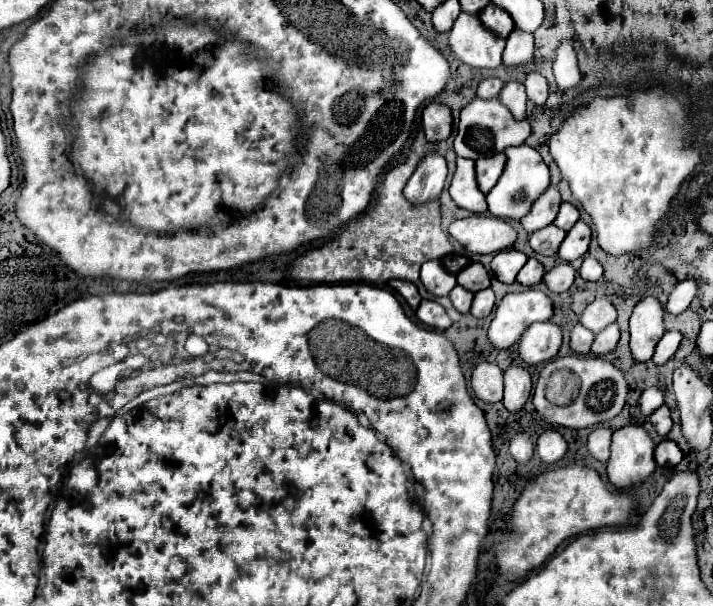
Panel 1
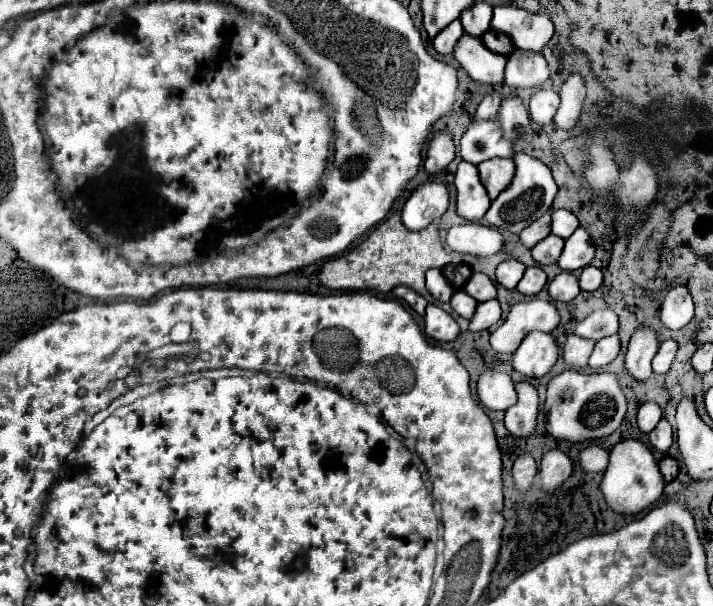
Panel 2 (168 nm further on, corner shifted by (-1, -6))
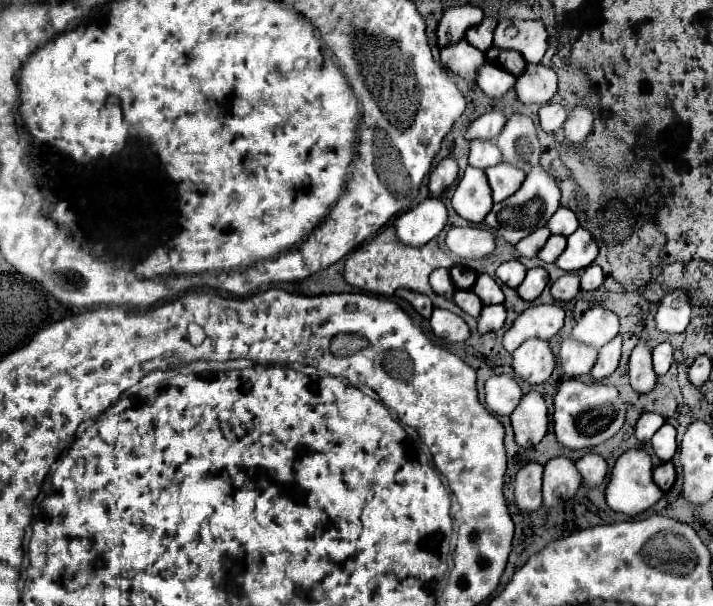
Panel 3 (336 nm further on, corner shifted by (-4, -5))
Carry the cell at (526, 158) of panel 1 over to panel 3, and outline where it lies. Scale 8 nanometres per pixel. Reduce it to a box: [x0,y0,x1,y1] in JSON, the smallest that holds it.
[484,165,560,245]

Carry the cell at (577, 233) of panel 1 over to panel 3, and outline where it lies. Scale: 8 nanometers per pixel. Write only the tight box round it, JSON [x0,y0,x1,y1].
[556,227,598,271]

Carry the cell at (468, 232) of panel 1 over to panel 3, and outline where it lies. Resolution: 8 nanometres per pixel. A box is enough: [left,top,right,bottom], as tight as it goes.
[446,227,494,259]

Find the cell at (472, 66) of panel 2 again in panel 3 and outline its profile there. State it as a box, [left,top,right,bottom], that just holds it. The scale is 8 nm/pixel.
[478,63,516,99]

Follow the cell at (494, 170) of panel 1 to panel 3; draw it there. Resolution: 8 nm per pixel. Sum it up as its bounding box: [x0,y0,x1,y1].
[486,163,526,203]

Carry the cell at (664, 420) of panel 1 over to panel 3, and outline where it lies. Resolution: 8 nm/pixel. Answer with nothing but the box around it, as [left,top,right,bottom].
[652,425,676,461]

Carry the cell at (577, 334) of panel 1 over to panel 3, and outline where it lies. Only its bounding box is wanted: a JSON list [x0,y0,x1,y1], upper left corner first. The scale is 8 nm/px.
[558,339,598,377]

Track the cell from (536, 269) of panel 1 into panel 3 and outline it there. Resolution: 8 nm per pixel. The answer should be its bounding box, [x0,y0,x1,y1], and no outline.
[516,267,548,301]

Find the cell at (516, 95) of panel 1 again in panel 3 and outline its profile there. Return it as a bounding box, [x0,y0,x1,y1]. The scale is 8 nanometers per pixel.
[496,113,542,173]

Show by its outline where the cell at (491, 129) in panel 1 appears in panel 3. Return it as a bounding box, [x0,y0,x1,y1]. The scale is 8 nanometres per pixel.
[468,141,500,169]

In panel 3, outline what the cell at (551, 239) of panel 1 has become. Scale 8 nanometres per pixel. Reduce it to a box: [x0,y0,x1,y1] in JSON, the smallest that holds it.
[538,235,566,263]

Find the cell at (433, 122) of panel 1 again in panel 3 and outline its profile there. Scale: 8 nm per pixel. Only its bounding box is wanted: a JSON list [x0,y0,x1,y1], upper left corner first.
[430,159,458,197]

